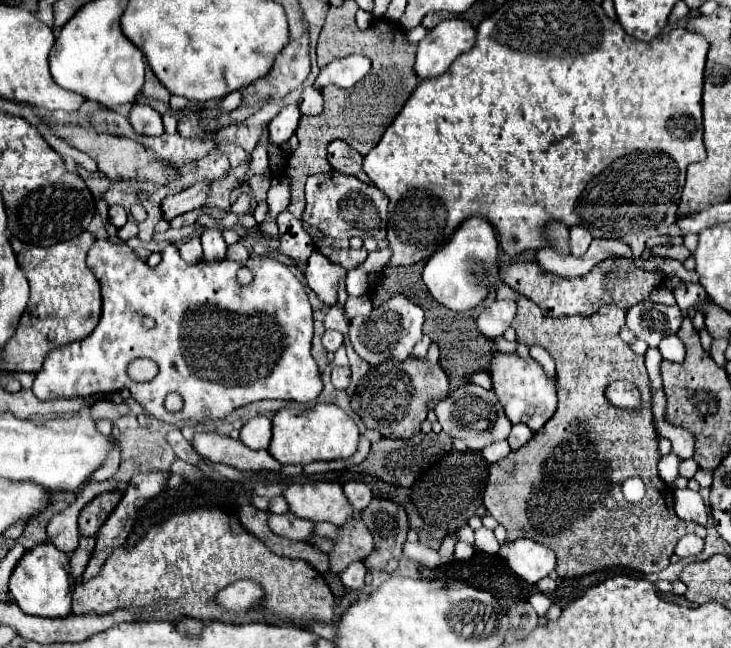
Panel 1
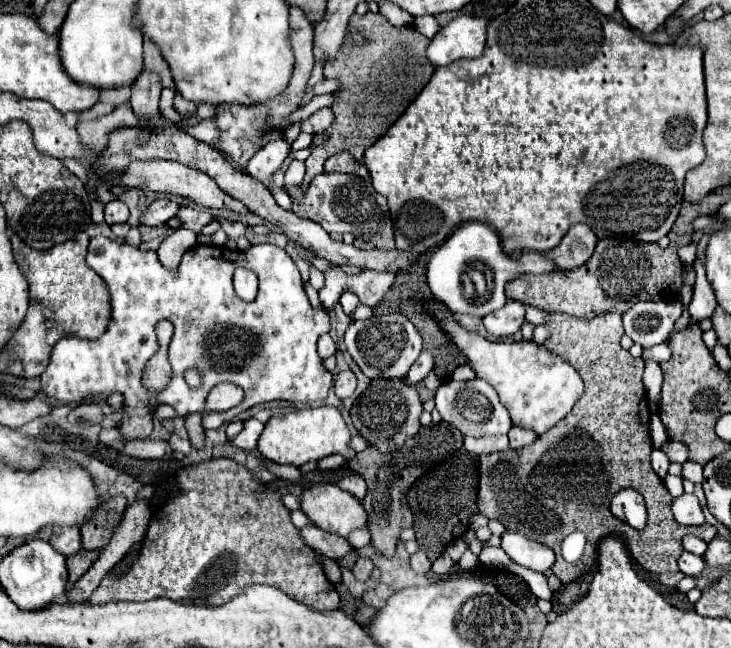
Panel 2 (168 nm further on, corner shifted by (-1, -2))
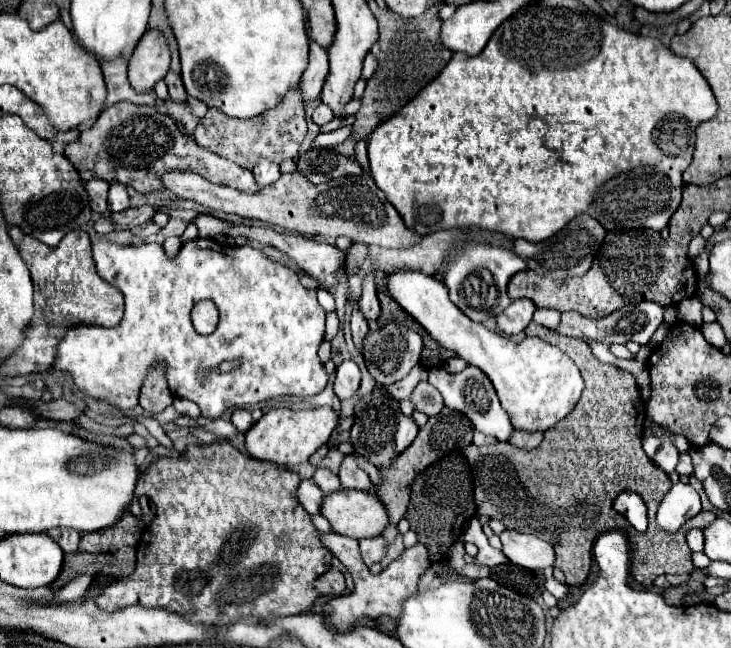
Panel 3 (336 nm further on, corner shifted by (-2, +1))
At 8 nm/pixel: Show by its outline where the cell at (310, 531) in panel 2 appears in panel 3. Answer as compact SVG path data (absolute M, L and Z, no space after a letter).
M323 532L321 534L321 542L323 546L341 560L341 564L345 564L345 568L351 572L355 589L347 596L339 596L332 598L328 605L322 611L325 620L329 620L329 624L333 624L339 632L345 632L347 628L351 628L361 616L367 618L379 618L379 616L391 616L391 618L399 618L401 612L401 602L417 592L417 580L419 576L431 566L427 548L423 544L415 544L413 548L407 548L401 558L397 558L395 562L391 562L385 570L381 570L377 576L369 572L369 568L363 564L361 554L359 554L359 544L355 538L347 538L335 532Z

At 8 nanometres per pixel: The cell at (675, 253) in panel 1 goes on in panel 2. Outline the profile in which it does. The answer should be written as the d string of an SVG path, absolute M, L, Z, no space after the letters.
M690 243L690 245L684 245L678 249L678 255L680 255L680 261L686 265L686 267L692 267L694 259L696 259L696 247L698 243Z

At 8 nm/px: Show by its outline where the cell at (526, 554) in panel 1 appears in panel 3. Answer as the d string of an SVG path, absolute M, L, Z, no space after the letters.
M505 530L499 538L503 542L505 556L517 566L523 566L527 570L543 570L547 566L553 566L555 562L553 546L537 536Z

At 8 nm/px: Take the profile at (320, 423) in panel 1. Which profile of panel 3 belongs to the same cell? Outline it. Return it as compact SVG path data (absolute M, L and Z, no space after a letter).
M273 408L263 418L245 432L245 444L249 454L255 460L275 462L275 464L301 464L307 462L309 456L327 444L333 428L337 426L339 416L333 408L311 408L311 410L289 410L289 408Z

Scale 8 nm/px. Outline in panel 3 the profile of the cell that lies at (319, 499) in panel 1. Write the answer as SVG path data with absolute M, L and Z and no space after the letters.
M337 490L337 492L325 494L323 502L321 502L321 514L329 520L333 532L343 534L343 536L351 536L357 540L375 538L389 524L383 504L373 494L361 492L361 490Z

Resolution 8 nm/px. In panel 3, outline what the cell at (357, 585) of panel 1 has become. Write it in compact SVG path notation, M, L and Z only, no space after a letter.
M381 536L359 540L359 546L361 546L361 558L367 566L373 566L375 562L379 562L387 550L387 542Z

